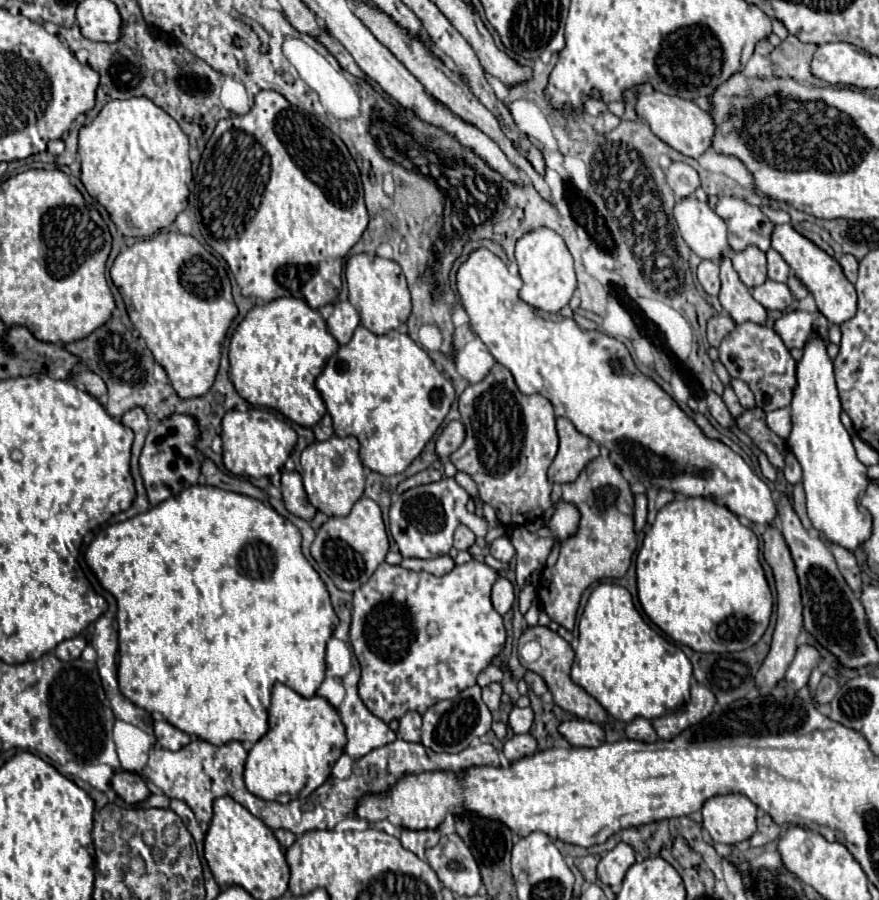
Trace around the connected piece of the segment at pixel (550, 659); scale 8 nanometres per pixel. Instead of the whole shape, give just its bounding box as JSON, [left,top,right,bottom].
[520,625,608,727]

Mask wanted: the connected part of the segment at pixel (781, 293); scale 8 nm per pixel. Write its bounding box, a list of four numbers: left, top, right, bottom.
[752,279,794,311]

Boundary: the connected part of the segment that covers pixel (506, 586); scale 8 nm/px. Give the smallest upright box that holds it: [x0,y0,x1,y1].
[492,577,514,615]

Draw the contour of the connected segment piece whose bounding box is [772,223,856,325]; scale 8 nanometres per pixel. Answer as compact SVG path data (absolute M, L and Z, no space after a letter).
M790 223L778 225L772 235L772 247L784 257L784 261L790 265L790 269L796 273L796 277L804 283L804 287L814 295L818 311L832 323L840 325L854 317L856 313L856 289L846 279L840 263L830 257L824 249L820 249L814 241L800 235Z

